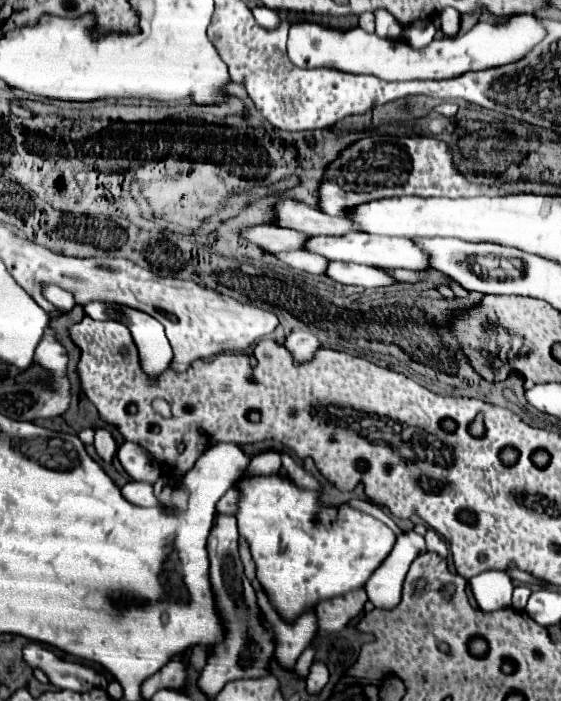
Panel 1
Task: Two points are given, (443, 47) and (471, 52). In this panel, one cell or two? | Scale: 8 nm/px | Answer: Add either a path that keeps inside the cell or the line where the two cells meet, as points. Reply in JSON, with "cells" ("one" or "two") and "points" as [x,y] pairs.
{"cells":"one","points":[[472,47]]}

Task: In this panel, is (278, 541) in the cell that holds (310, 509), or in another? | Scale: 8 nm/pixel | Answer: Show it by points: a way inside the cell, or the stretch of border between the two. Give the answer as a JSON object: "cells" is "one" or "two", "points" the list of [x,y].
{"cells":"one","points":[[297,509],[280,509],[275,540]]}

